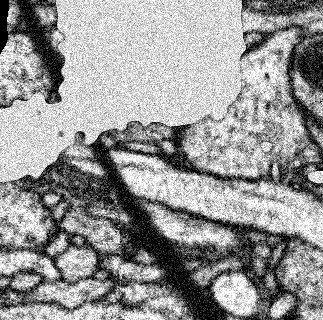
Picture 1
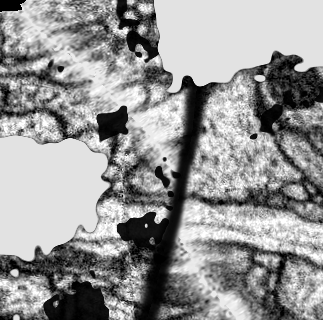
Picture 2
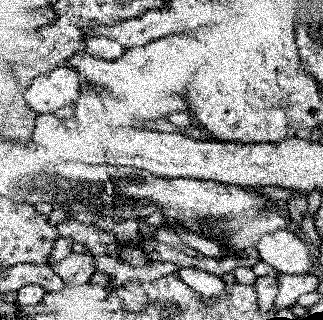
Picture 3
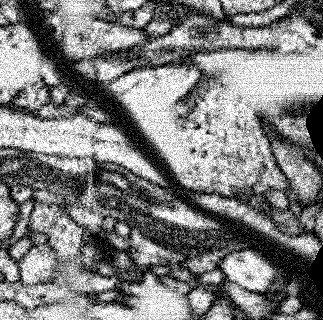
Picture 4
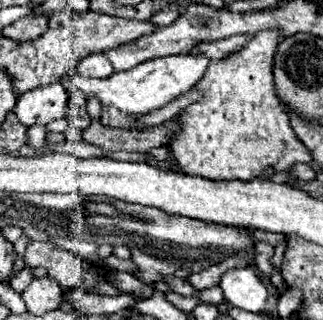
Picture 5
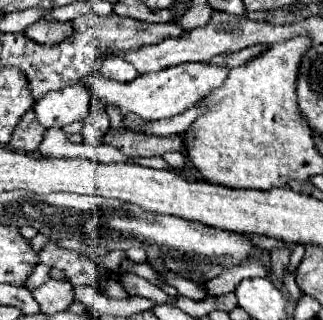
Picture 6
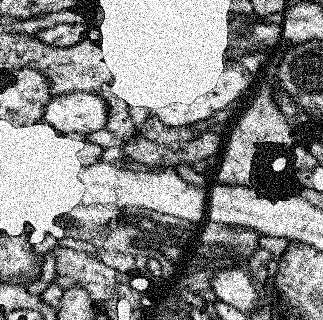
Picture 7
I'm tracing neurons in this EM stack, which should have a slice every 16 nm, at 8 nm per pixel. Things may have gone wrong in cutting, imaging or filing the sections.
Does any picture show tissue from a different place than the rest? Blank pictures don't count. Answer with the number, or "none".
none

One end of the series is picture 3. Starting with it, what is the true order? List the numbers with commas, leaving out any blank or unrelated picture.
3, 6, 1, 5, 4, 2, 7

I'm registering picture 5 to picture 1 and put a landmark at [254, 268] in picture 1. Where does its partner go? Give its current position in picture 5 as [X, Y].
[260, 264]

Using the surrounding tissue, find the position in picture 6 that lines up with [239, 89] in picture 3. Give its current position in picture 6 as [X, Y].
[235, 134]

